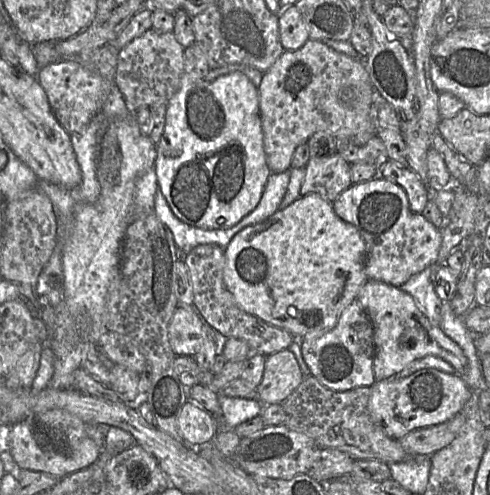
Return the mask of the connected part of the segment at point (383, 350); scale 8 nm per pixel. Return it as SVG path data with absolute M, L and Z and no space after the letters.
M367 281L360 289L356 301L368 314L374 327L375 356L373 371L376 381L392 378L410 362L427 355L439 357L462 375L467 358L461 347L448 337L439 325L434 325L420 310L414 298L400 287L381 281Z

